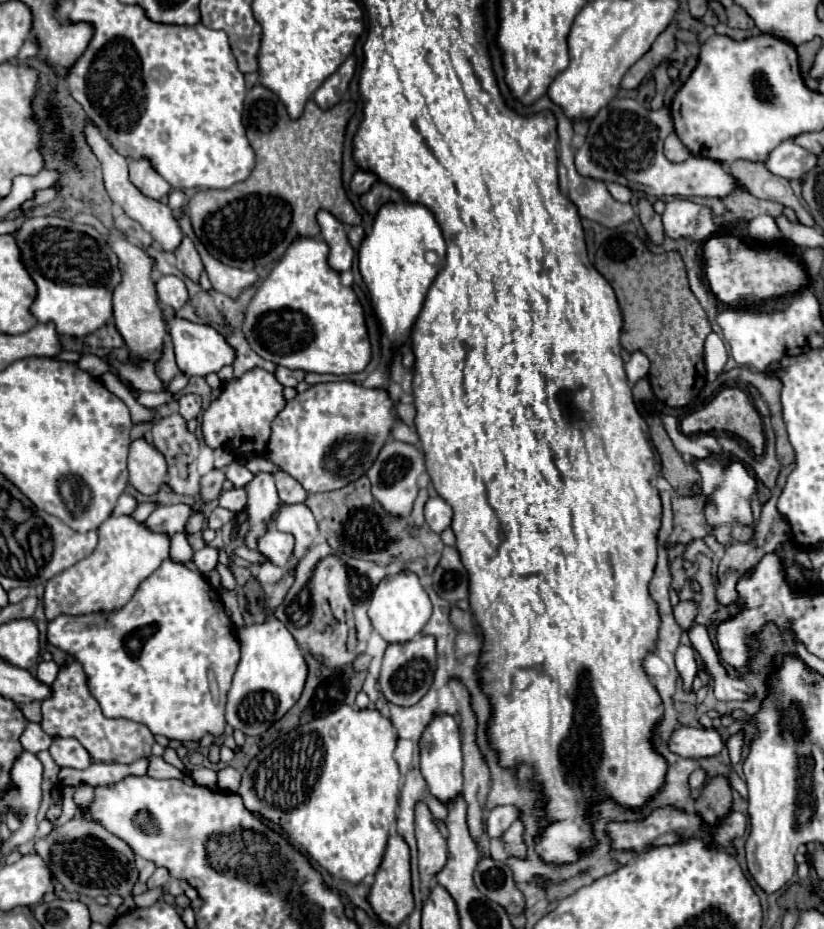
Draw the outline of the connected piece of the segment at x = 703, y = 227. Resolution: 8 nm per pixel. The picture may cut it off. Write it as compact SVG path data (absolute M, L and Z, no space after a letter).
M673 199L667 203L663 211L663 227L665 235L671 239L709 239L715 231L719 231L719 225L713 223L713 215L707 207L697 205L687 199Z

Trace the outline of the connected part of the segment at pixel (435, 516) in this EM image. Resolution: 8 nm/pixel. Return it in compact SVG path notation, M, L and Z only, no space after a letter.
M431 497L425 503L425 523L431 531L441 533L451 525L451 507L441 497Z

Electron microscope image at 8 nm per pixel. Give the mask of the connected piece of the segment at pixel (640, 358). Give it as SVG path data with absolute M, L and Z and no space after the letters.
M635 351L629 359L629 363L625 365L625 373L631 383L637 383L639 379L647 377L647 373L649 373L649 359L641 351Z

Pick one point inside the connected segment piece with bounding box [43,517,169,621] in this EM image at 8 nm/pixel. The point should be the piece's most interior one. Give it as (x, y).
(127, 553)

